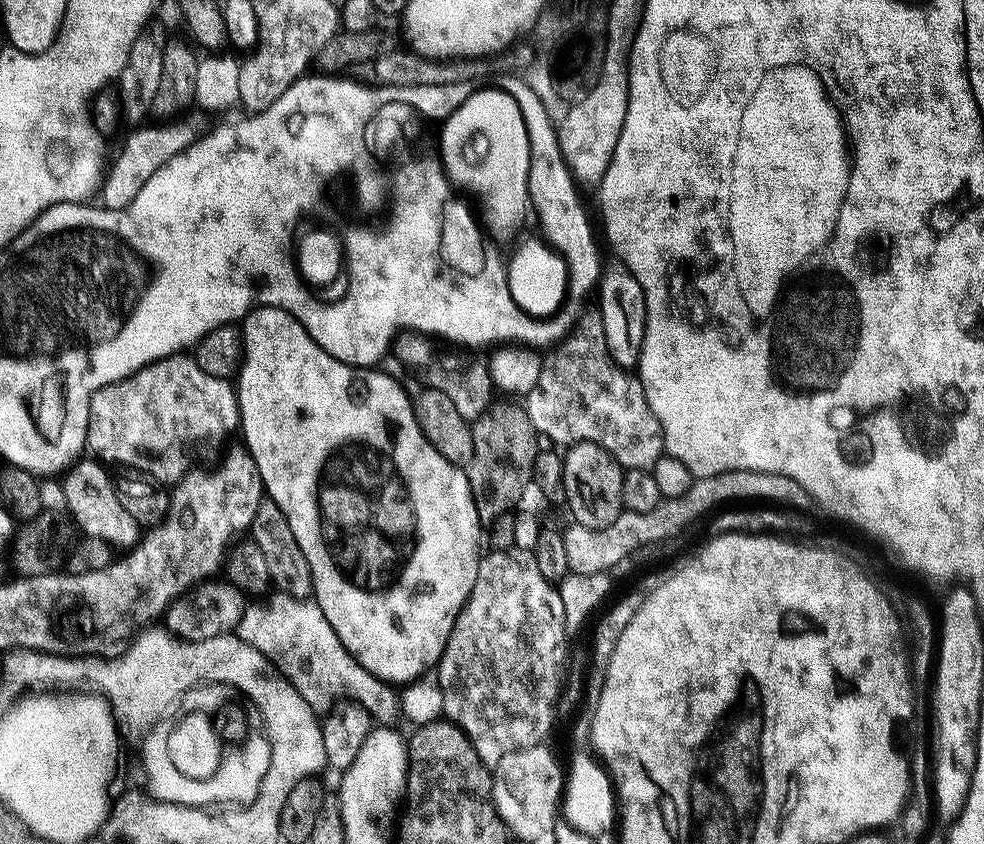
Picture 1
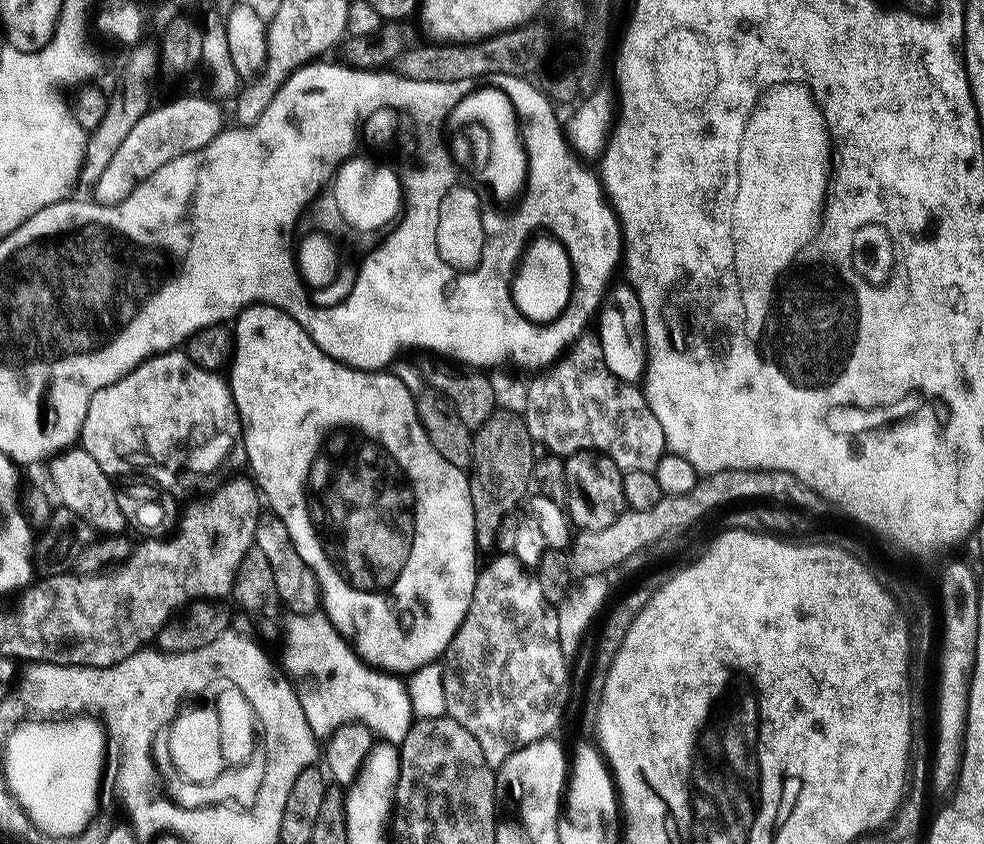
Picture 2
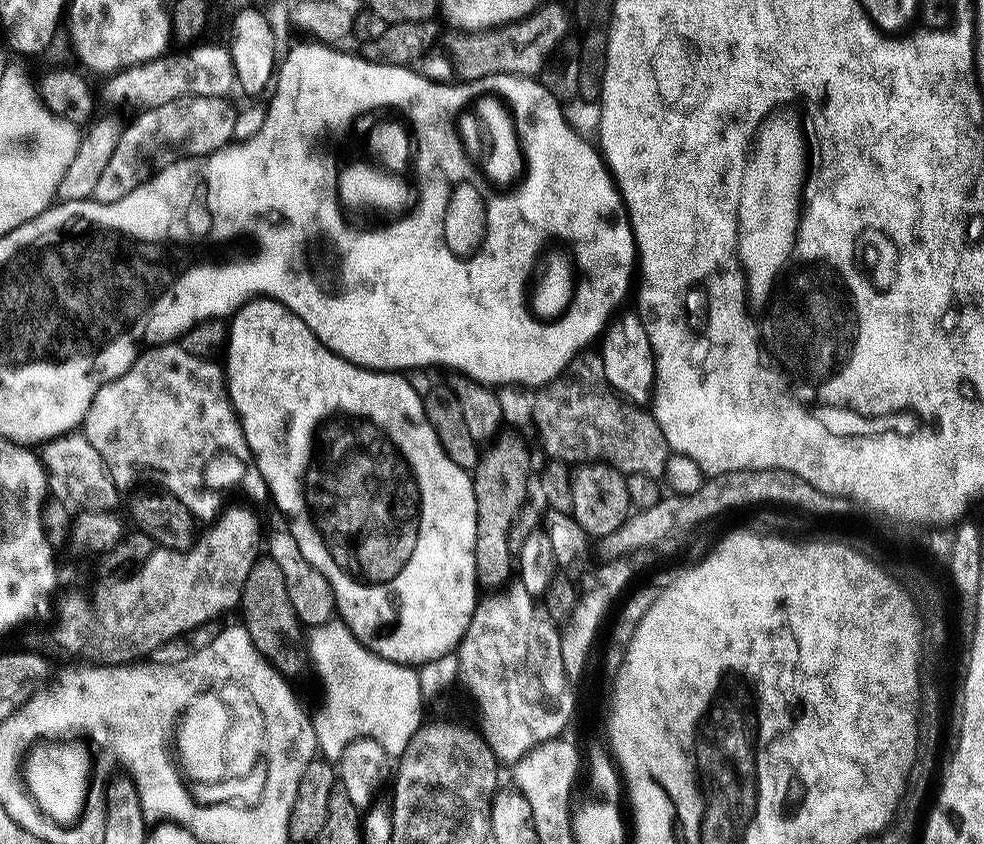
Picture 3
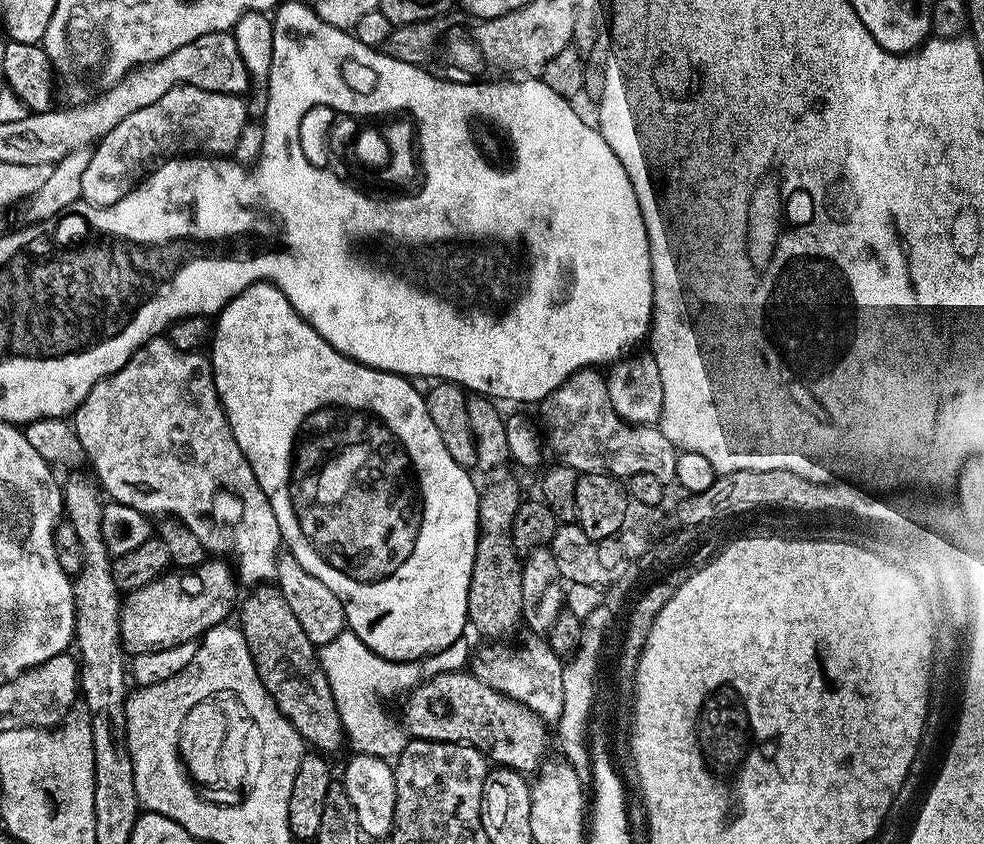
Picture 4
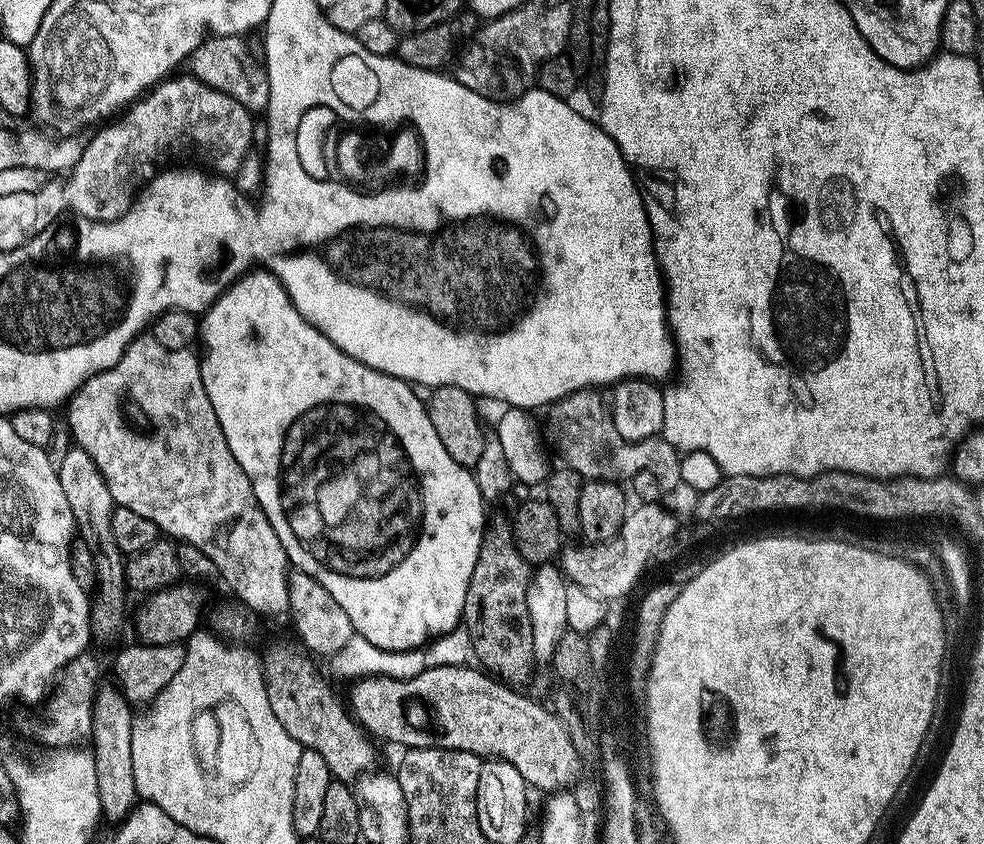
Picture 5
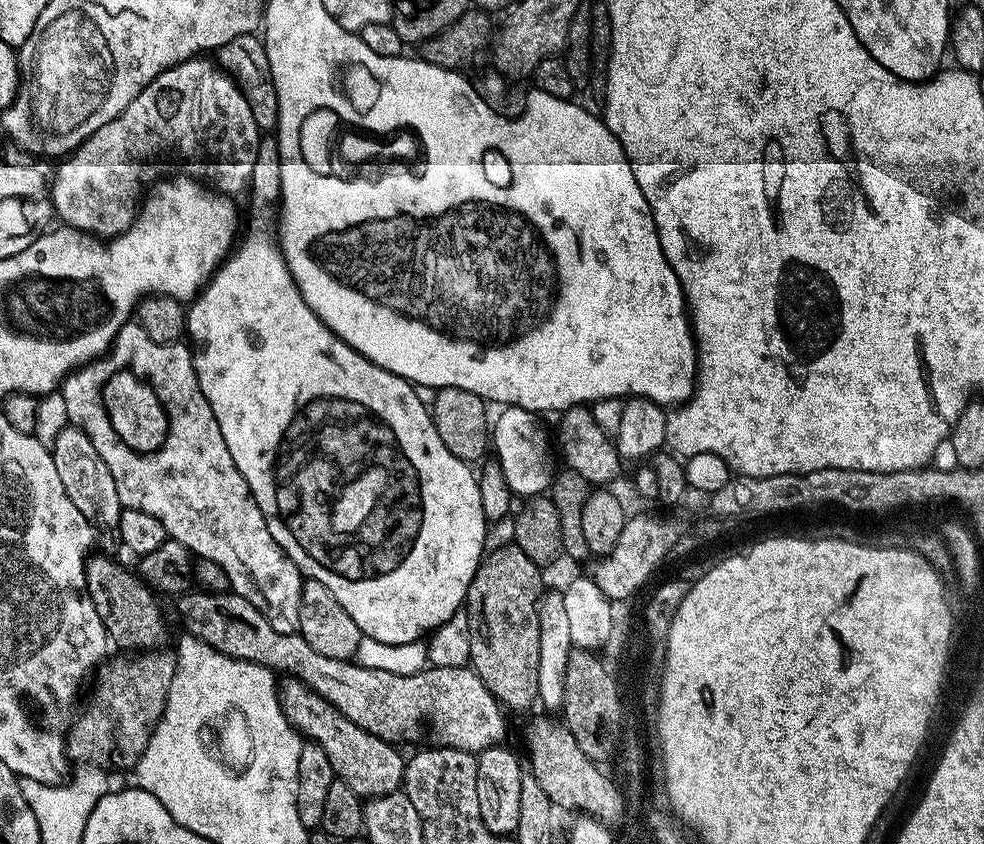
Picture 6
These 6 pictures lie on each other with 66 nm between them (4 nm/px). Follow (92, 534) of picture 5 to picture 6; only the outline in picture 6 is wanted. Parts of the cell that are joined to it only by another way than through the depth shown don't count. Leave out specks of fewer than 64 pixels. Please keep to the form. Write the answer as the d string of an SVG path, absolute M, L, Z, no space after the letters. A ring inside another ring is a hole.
M75 426L64 427L50 451L54 458L54 467L58 469L58 479L66 489L66 498L70 498L70 502L74 502L78 510L82 510L82 514L98 533L99 551L104 554L115 553L122 505L118 498L118 486L114 486L114 474L110 474L110 466L102 462L88 435Z

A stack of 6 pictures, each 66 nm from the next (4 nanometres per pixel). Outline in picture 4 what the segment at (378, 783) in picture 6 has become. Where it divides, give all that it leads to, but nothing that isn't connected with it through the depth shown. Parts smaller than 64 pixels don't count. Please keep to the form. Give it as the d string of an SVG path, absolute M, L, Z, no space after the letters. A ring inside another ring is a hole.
M275 583L258 584L238 604L238 627L243 632L262 686L271 694L277 708L298 730L301 738L321 753L345 747L344 727L330 690L330 682L320 665L317 645L306 638L306 630L294 618L286 598Z

